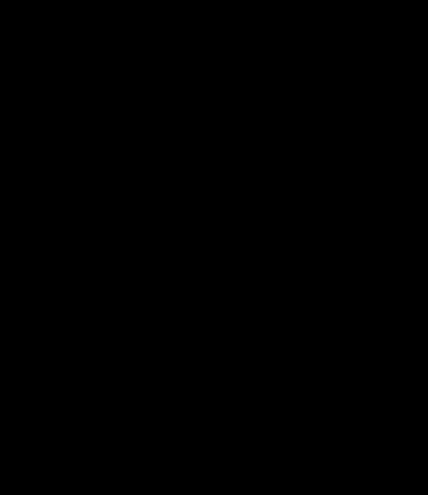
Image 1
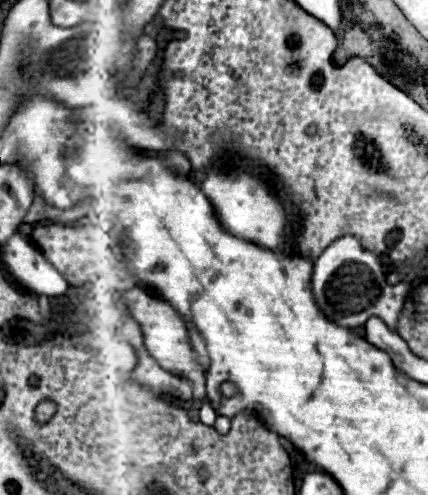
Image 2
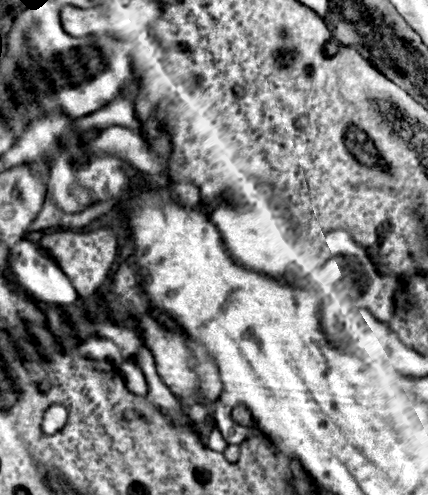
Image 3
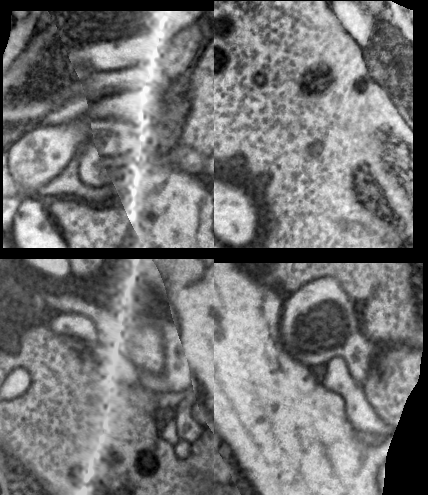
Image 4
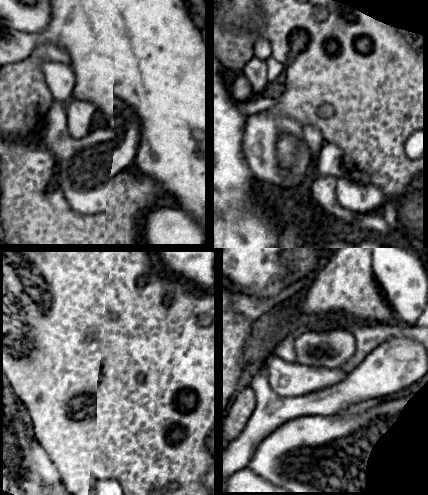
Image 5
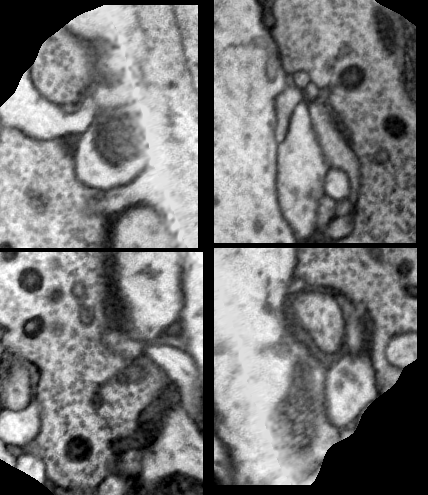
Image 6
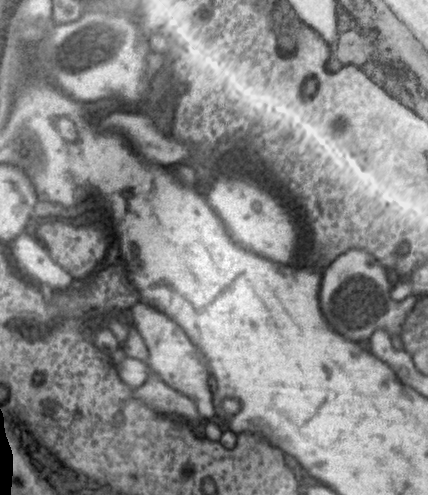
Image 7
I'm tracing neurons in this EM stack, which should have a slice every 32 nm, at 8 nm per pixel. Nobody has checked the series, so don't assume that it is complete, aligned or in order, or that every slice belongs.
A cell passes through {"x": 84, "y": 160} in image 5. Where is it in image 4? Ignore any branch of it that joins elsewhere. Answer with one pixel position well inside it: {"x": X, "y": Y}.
{"x": 318, "y": 321}

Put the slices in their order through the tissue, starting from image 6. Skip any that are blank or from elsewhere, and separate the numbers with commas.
6, 7, 2, 3, 4, 5

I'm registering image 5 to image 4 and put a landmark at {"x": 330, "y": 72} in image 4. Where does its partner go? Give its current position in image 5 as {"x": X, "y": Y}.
{"x": 69, "y": 413}

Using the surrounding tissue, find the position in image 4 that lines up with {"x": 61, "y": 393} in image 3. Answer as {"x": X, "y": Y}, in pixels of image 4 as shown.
{"x": 28, "y": 361}

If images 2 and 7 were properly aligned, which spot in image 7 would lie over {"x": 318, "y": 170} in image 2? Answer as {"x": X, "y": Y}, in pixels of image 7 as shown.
{"x": 324, "y": 184}

